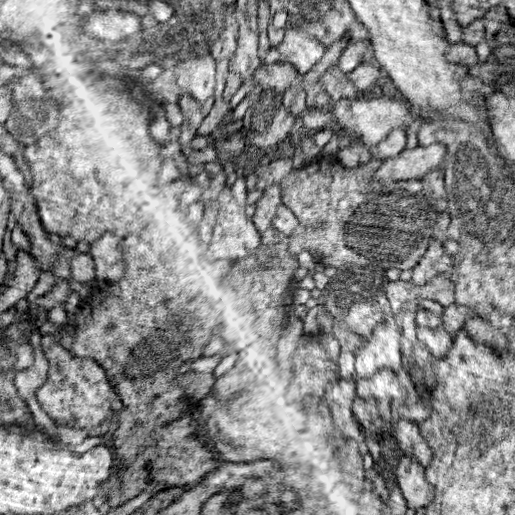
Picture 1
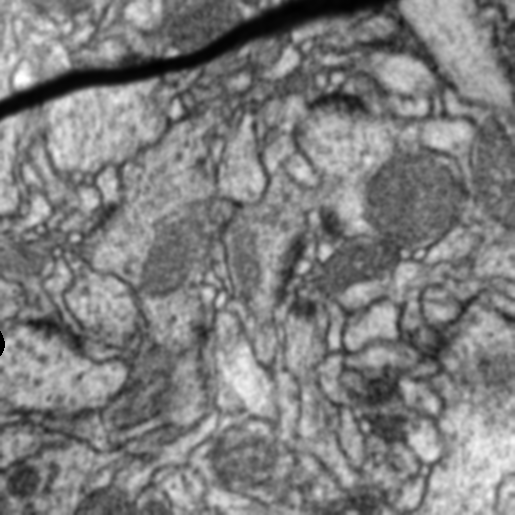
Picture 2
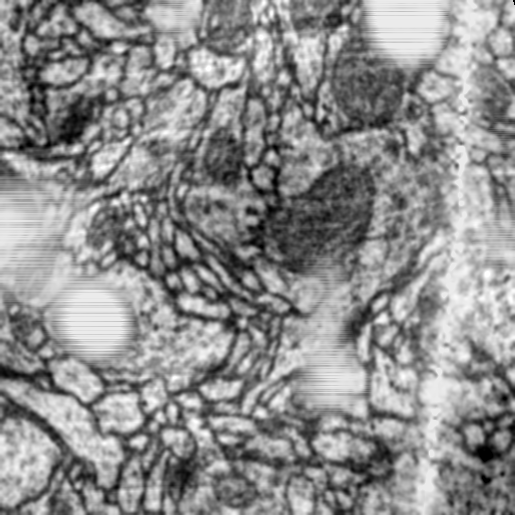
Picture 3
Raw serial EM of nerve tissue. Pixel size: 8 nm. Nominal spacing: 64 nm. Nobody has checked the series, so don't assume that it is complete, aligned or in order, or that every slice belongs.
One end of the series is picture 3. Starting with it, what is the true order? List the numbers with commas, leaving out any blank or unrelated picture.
3, 2, 1

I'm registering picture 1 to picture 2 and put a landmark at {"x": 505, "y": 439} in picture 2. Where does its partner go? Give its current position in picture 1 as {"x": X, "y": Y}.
{"x": 481, "y": 492}

